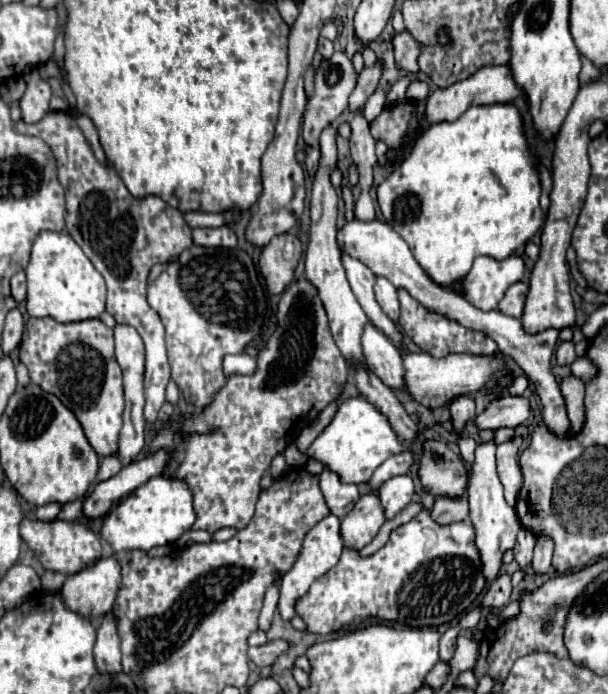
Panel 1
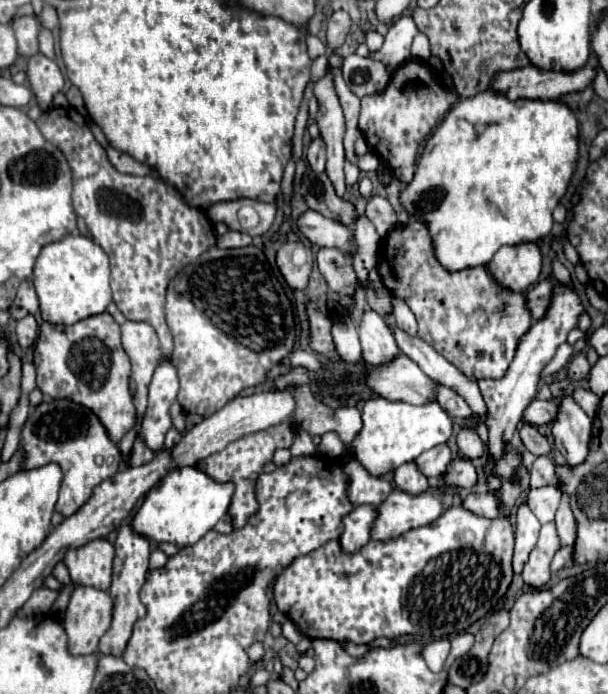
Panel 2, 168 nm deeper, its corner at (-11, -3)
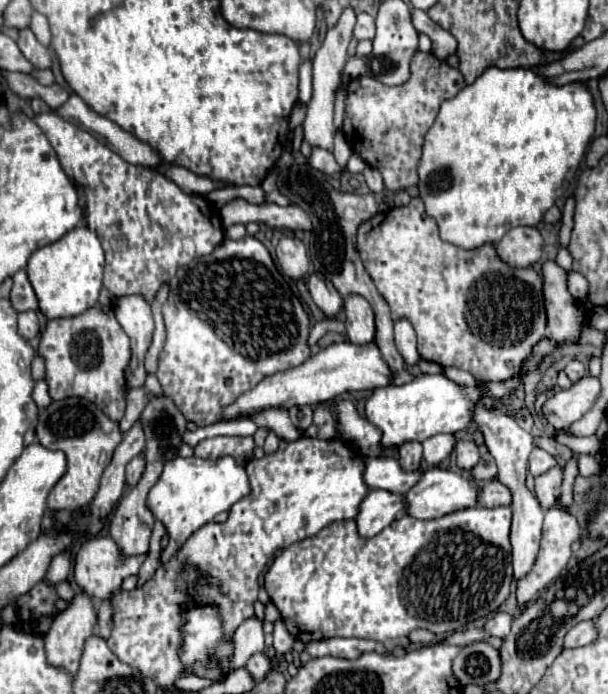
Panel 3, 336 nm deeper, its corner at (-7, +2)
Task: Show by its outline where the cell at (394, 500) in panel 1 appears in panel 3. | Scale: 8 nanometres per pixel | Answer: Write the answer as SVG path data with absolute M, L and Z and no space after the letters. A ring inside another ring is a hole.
M404 442L400 448L400 462L406 470L414 470L422 462L422 444L420 442Z

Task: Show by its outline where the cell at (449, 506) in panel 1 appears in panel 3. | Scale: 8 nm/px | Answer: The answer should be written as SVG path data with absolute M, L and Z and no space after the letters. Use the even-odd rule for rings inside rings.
M492 480L492 482L484 484L482 496L480 496L480 506L494 508L494 506L510 504L510 502L512 502L512 492L508 490L508 486L504 486L498 480Z

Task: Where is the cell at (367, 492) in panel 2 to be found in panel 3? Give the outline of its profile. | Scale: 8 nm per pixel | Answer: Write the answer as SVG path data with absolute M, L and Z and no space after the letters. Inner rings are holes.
M390 456L364 458L364 460L366 460L364 480L370 488L384 488L384 490L406 494L424 474L422 468L404 470L400 466L400 460Z

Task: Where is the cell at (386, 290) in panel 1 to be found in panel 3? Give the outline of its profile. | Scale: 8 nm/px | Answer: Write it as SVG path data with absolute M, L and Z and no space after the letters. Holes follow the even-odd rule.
M402 318L402 320L394 322L394 342L396 342L396 348L400 350L400 356L404 358L406 366L416 366L420 356L416 350L416 334L408 320Z

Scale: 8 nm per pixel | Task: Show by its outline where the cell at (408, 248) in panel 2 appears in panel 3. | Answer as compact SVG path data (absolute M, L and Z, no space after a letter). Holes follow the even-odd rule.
M412 198L406 206L378 212L358 230L358 252L366 272L390 306L392 320L408 318L418 336L420 358L440 366L456 366L476 378L504 382L522 370L532 346L546 334L542 276L534 268L512 268L496 254L494 244L464 250L438 236L438 224L426 214L424 202Z

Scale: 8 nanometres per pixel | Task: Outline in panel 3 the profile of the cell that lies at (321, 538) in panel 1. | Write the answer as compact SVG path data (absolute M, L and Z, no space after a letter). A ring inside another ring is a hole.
M372 490L368 498L360 504L360 512L356 516L358 532L364 538L376 536L384 530L392 520L406 510L406 496L392 494L388 490Z

